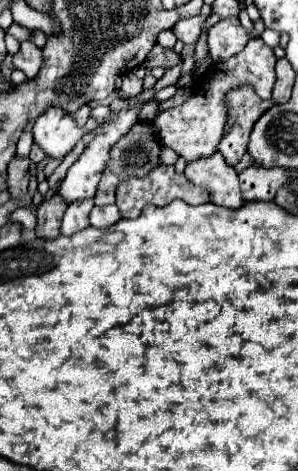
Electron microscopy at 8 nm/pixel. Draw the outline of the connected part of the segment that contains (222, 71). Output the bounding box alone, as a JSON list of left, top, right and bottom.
[153,38,277,162]

